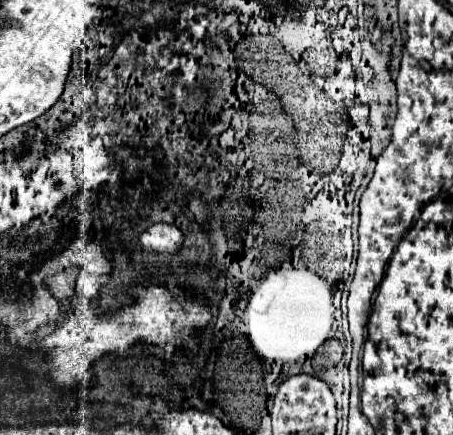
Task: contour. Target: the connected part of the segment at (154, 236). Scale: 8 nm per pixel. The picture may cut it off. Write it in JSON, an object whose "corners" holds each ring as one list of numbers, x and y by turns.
{"corners":[[156,223,150,229,146,229,138,243,144,249,154,249,154,251,168,251,174,253,178,251,178,247,182,245,184,235,180,229,176,229,174,225,166,225,166,223]]}

